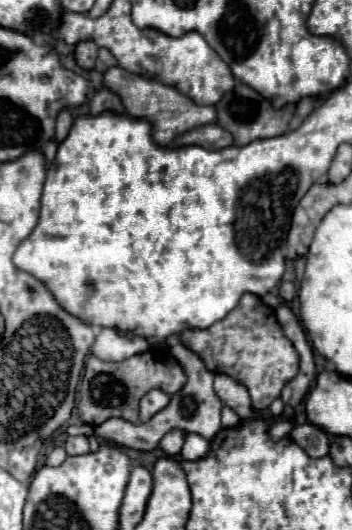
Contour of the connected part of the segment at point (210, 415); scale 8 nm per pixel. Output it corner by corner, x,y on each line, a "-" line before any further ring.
184,344
172,346
170,352
180,362
180,366
184,368
184,372
188,376
186,386
182,386
182,390
178,390
178,394
170,396
170,406
166,406
166,410
160,410
148,422
138,422
138,424
126,422
124,418
108,418
100,426
96,426
96,434
100,438
104,438
104,440
108,438
110,442
124,444
126,448
134,448
134,450
154,450
158,446
158,442
162,440
162,436
166,436
170,430
176,430
176,428
184,430
184,432
200,434
206,440
212,440
216,436
216,432
220,430
222,400
214,394
214,388
212,388
214,372
210,372
204,366
204,362
200,360
200,356
194,354
192,350
188,350

